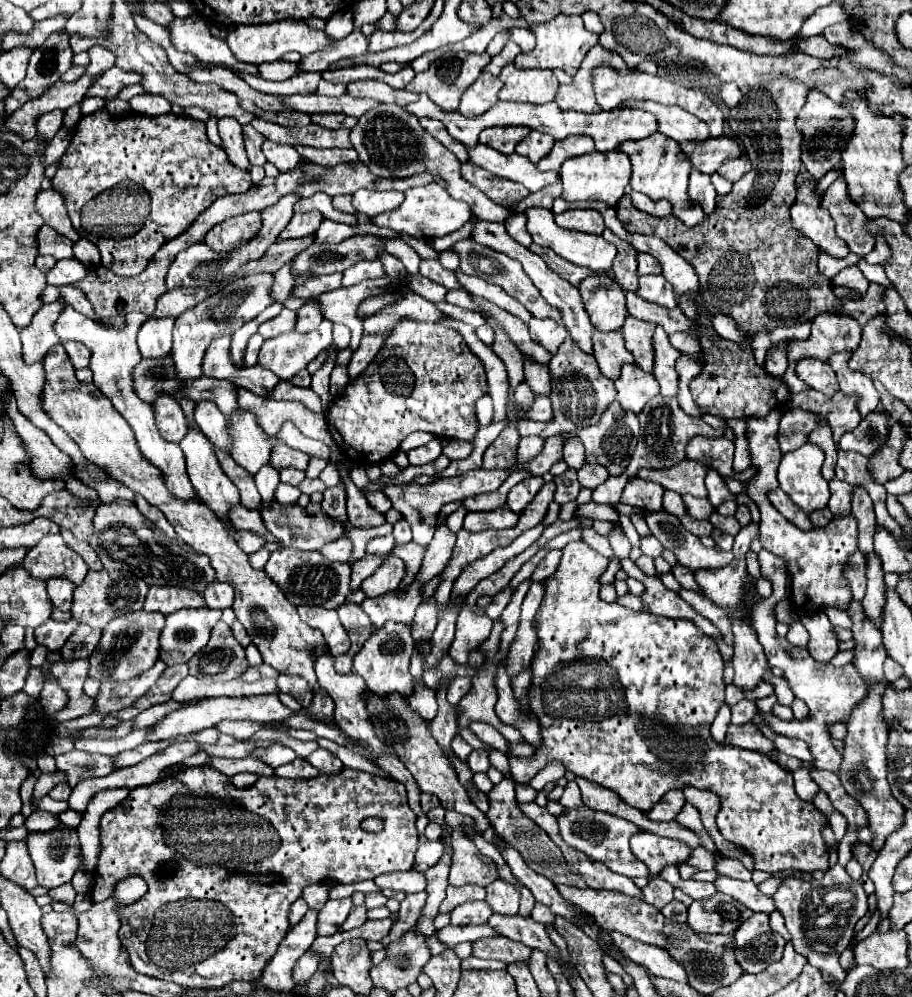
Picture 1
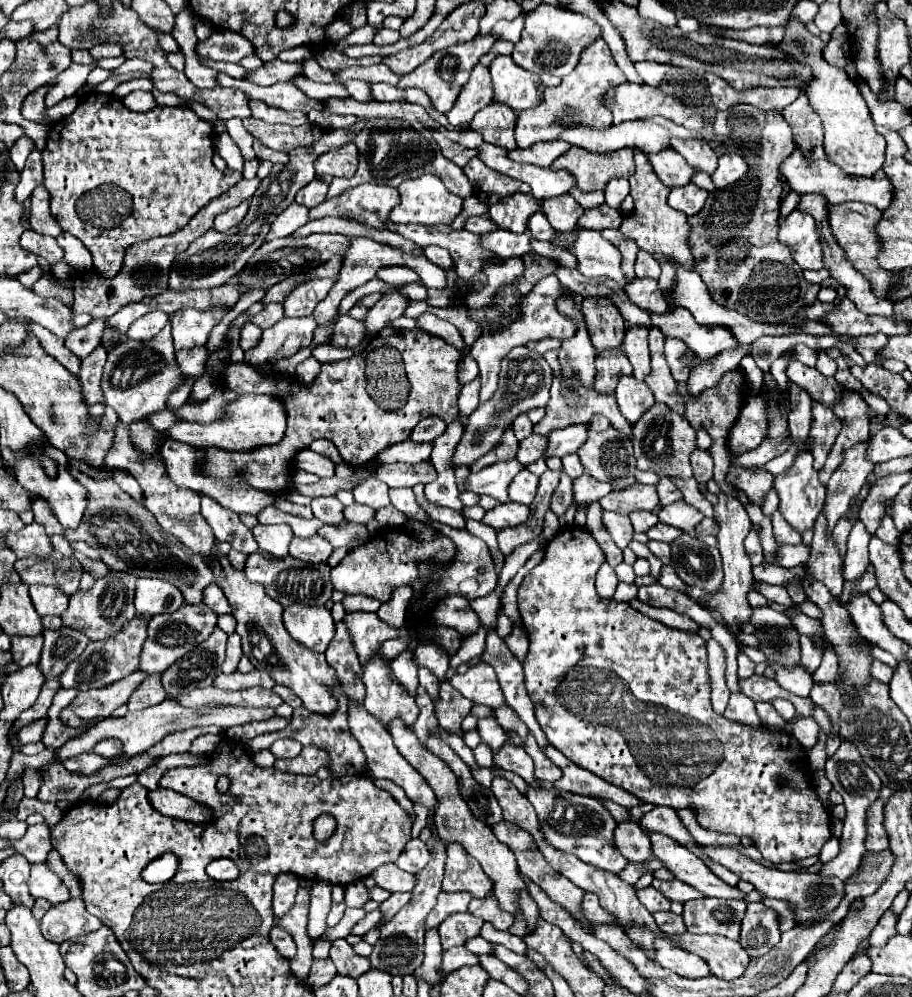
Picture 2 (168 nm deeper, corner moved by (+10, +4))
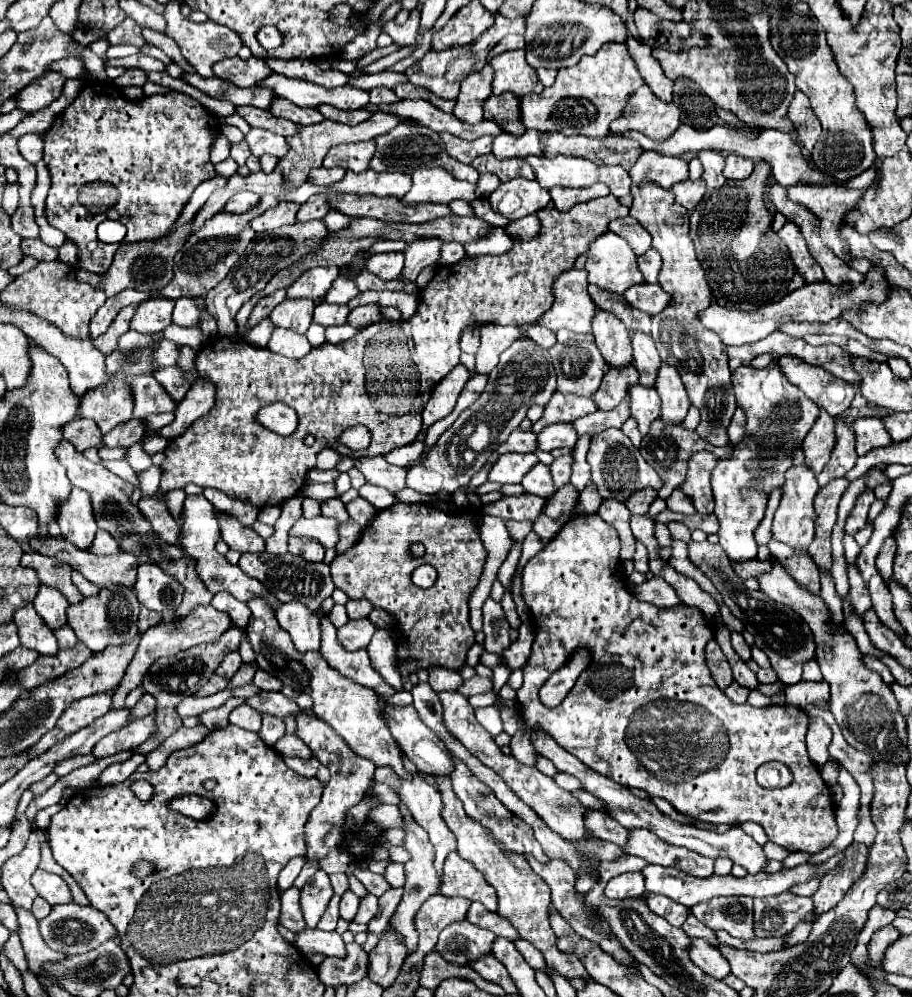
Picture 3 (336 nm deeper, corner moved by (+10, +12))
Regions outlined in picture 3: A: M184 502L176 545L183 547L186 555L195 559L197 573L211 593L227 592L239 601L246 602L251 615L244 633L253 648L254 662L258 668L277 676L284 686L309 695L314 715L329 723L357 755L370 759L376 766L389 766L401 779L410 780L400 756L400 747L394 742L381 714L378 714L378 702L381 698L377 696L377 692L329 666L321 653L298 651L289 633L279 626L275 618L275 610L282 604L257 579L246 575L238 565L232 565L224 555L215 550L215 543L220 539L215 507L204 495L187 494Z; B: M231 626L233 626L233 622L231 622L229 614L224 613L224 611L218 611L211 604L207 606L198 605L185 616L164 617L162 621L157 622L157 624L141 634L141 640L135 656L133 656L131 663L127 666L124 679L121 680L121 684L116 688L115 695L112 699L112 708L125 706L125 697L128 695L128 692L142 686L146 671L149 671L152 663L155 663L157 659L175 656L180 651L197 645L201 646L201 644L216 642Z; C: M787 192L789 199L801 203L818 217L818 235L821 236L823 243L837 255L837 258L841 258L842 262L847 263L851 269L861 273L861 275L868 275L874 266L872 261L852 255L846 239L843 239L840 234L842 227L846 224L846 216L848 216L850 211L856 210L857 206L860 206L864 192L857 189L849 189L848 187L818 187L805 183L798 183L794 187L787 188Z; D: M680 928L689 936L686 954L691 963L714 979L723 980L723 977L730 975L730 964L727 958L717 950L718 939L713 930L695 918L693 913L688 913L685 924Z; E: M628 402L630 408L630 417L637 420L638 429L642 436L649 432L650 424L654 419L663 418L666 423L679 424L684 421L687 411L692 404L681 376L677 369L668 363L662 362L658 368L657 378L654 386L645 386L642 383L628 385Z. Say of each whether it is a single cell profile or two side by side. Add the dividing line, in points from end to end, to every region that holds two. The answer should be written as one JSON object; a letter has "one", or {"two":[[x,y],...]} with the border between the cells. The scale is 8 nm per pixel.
{"A":{"two":[[245,601],[253,596],[262,596],[275,608]]},"B":"one","C":"one","D":{"two":[[689,936],[706,938],[715,946]]},"E":{"two":[[654,386],[660,399],[660,415]]}}

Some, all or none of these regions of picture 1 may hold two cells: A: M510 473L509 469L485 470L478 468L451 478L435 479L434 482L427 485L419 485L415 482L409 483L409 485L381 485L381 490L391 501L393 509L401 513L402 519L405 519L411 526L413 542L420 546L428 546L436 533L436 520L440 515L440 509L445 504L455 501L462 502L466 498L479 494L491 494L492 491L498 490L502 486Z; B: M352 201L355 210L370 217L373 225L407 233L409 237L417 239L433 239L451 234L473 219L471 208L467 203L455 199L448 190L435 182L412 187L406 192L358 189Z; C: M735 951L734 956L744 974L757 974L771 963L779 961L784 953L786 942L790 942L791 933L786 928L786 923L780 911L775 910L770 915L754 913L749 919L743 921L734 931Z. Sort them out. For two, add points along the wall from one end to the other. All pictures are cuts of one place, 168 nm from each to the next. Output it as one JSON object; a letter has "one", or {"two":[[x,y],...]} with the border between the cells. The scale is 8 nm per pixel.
{"A":"one","B":{"two":[[404,192],[403,200],[397,206],[371,218]]},"C":{"two":[[768,915],[769,926],[786,941]]}}

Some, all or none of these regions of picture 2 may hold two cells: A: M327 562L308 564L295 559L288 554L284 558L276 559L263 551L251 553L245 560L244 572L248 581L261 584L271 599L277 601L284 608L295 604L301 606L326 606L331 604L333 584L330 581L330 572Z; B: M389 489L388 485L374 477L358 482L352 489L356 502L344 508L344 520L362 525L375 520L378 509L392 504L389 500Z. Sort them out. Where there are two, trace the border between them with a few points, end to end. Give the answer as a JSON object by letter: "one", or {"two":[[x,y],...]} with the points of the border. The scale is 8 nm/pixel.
{"A":"one","B":{"two":[[356,502],[370,506],[375,512]]}}

